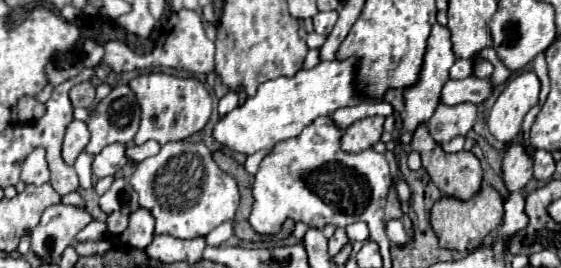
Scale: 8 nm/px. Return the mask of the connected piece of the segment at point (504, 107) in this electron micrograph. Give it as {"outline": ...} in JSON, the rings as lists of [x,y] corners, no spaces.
{"outline":[[[534,72],[518,74],[508,82],[490,110],[488,128],[500,142],[512,142],[522,126],[526,112],[538,102],[540,80]]]}

